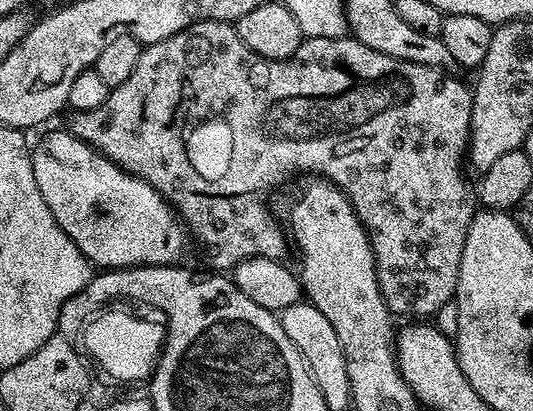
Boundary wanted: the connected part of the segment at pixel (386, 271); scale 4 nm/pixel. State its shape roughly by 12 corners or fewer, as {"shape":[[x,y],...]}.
{"shape":[[353,36],[145,46],[68,131],[215,270],[352,203],[395,315],[452,301],[474,98]]}

